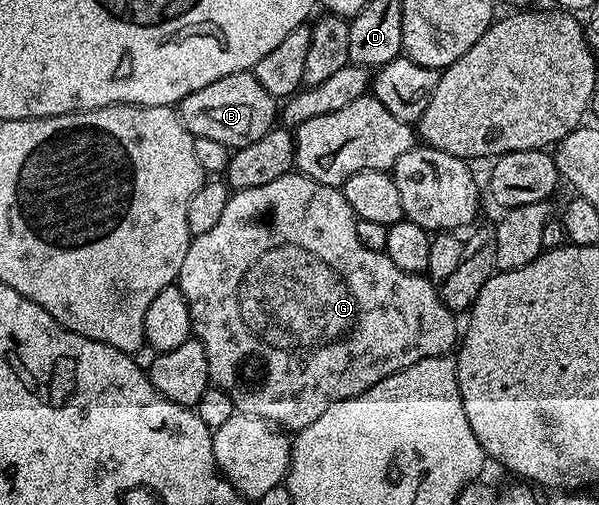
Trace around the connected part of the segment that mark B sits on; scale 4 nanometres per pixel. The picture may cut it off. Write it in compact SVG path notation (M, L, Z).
M246 71L223 75L223 79L215 79L215 83L199 87L199 91L191 91L176 110L191 136L215 139L215 143L223 143L232 151L255 143L255 139L263 139L263 135L274 128L279 117L279 101L260 86L252 71Z

